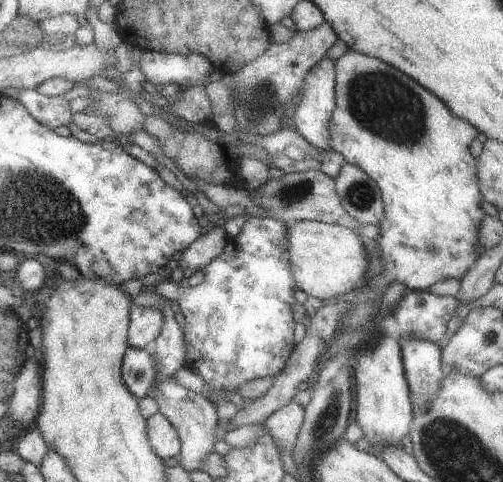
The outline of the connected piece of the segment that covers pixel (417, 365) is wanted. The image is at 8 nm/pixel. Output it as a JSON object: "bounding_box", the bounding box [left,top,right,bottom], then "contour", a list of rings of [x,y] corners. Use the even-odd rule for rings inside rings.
{"bounding_box":[398,338,443,404],"contour":[[[418,338],[398,339],[401,364],[412,404],[433,398],[443,378],[438,344]]]}

